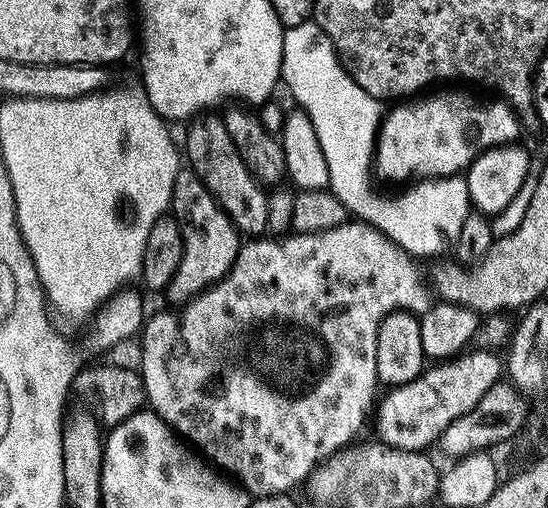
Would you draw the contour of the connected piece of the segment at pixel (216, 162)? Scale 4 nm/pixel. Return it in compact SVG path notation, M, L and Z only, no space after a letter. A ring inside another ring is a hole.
M199 114L189 121L188 127L190 129L186 132L186 152L184 148L185 163L198 175L200 182L208 186L208 190L214 195L224 214L228 214L228 218L236 225L243 237L261 237L268 229L268 192L250 173L244 158L240 158L240 150L236 150L236 142L232 142L232 137L228 134L221 115Z

